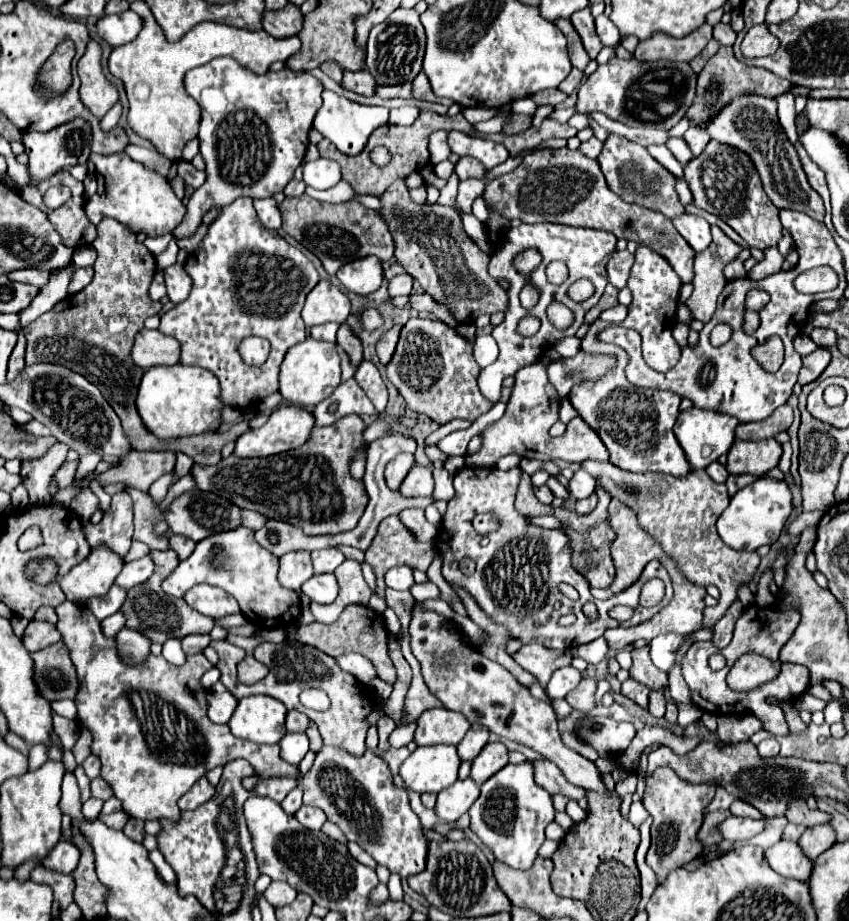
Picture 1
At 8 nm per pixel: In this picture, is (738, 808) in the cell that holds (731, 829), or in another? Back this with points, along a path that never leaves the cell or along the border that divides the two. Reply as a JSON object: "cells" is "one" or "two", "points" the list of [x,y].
{"cells":"two","points":[[732,816],[746,817],[756,820],[764,818]]}

